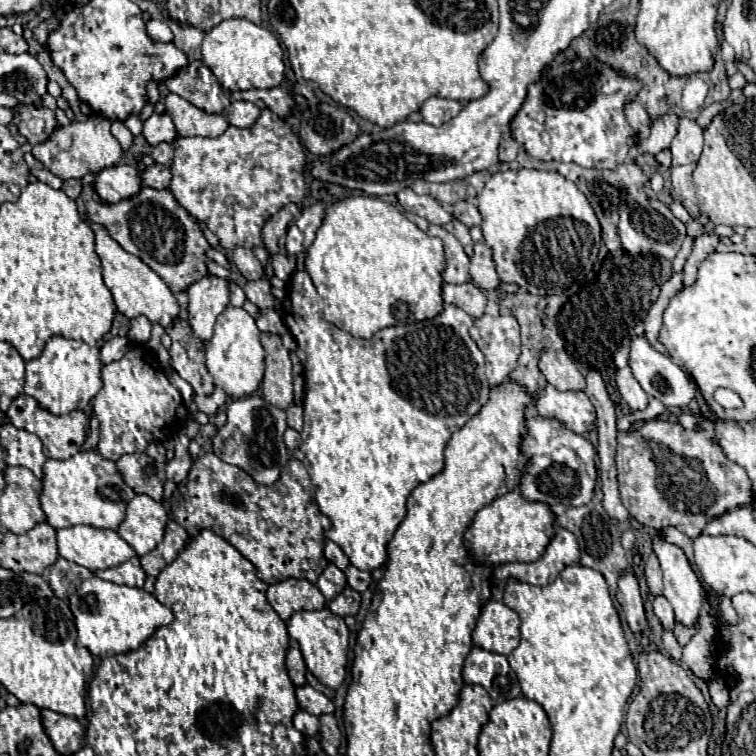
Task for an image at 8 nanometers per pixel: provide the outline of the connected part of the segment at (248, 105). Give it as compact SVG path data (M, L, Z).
M232 100L230 110L226 108L222 112L226 118L230 116L230 124L238 128L250 128L256 118L260 116L260 108L254 102L244 102L244 100Z

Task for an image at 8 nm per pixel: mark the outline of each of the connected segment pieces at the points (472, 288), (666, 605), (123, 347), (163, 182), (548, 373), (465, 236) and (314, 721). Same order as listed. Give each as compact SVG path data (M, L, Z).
M472 282L464 284L444 284L442 286L444 302L454 304L468 312L472 318L480 318L486 308L486 294Z
M654 596L652 606L654 606L654 612L656 612L656 616L660 618L660 622L662 622L664 628L672 628L672 626L676 624L676 622L674 622L672 606L670 606L670 602L668 602L664 596Z
M116 336L116 338L108 340L108 342L100 348L100 362L102 362L102 364L110 364L110 362L120 360L120 358L126 354L128 346L130 346L130 340L128 340L128 338Z
M152 164L146 166L140 174L142 178L142 186L150 186L150 188L168 188L170 186L170 168L160 166L160 164Z
M542 350L540 356L540 372L546 376L548 384L556 386L556 390L584 390L586 380L578 372L576 364L570 360L566 352Z
M452 220L452 222L446 224L444 228L446 228L448 232L452 232L452 234L462 242L464 252L466 252L468 256L472 256L472 246L474 246L474 242L472 242L472 238L470 238L470 228L468 228L466 224L458 222L458 220Z
M298 710L296 716L294 716L294 726L296 730L300 730L304 736L316 736L318 730L320 730L320 722L316 716L304 712L304 710Z

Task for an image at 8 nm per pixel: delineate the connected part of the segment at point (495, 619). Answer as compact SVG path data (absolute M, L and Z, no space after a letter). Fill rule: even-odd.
M486 602L472 632L476 646L508 656L520 642L520 618L502 602Z

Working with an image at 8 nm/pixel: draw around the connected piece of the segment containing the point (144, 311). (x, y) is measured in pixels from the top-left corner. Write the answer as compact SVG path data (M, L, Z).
M90 222L90 226L96 234L96 252L102 260L104 284L110 288L118 312L128 318L146 316L152 324L160 324L160 326L168 328L178 318L180 306L178 306L174 294L170 292L170 288L166 286L166 282L152 268L148 268L138 256L128 254L116 240L112 240L104 226L94 224L94 222Z

